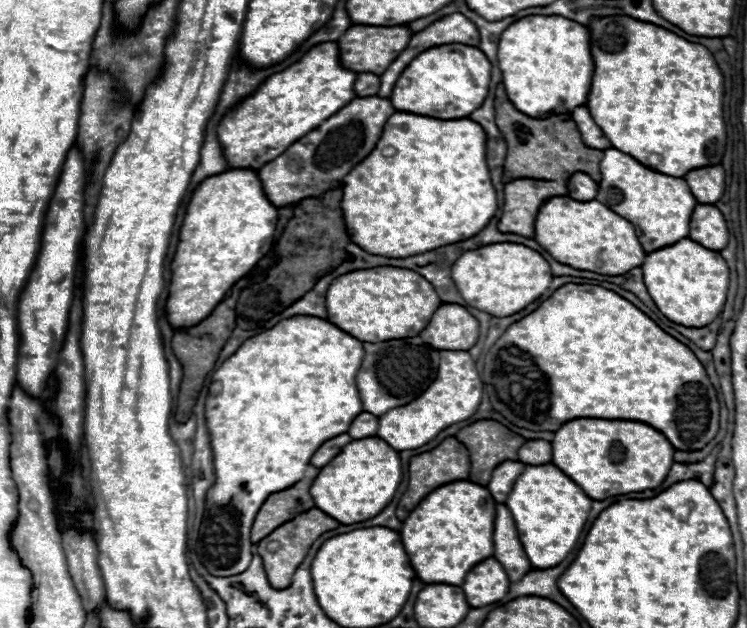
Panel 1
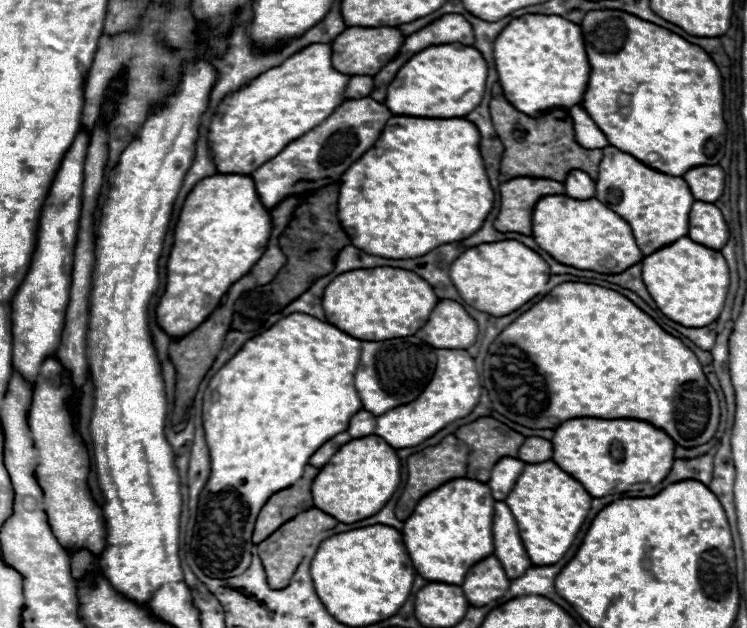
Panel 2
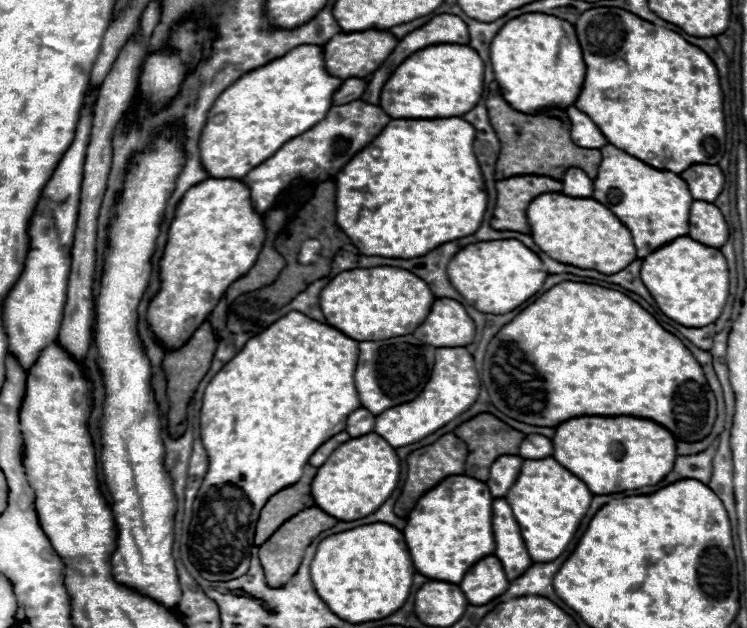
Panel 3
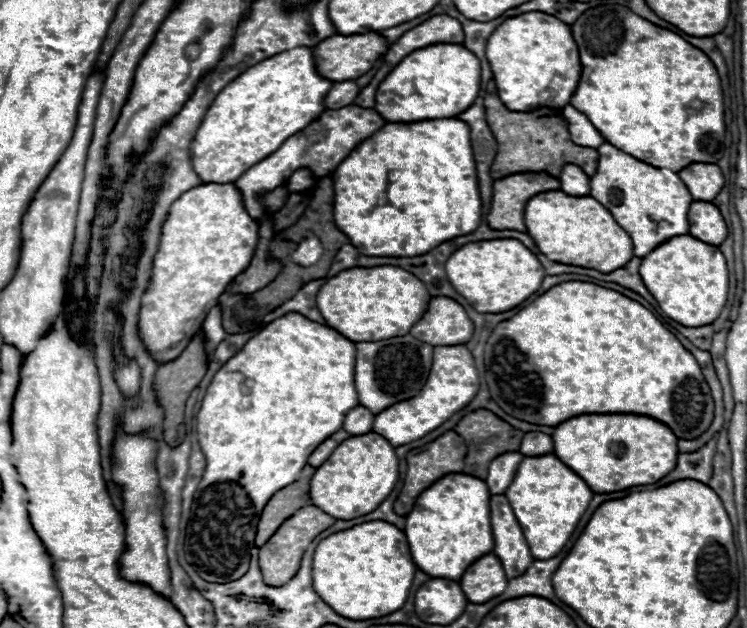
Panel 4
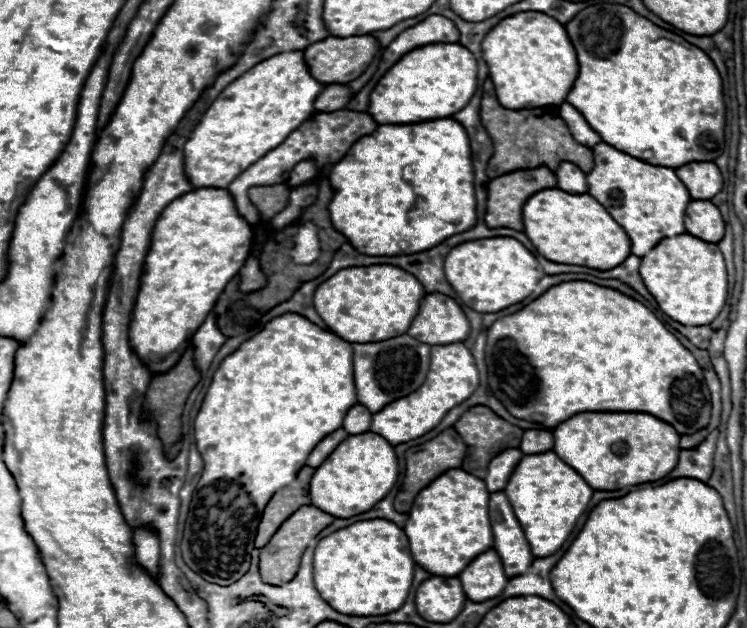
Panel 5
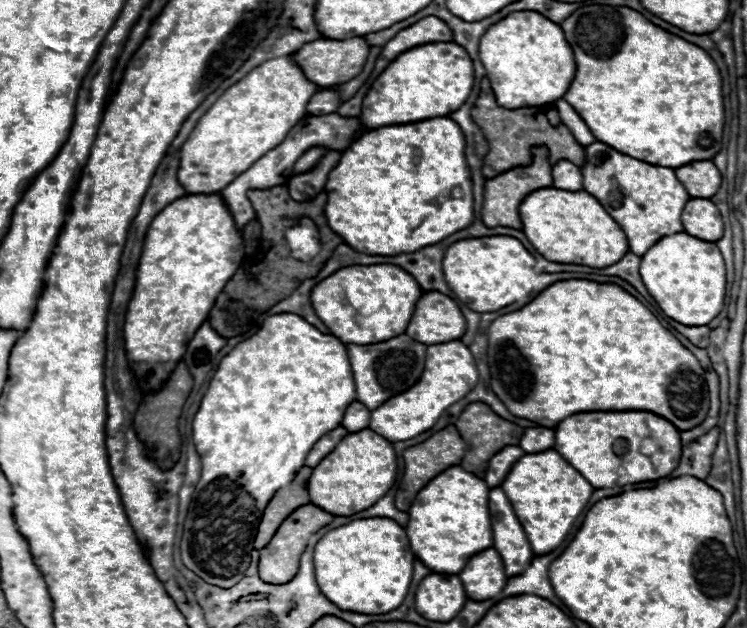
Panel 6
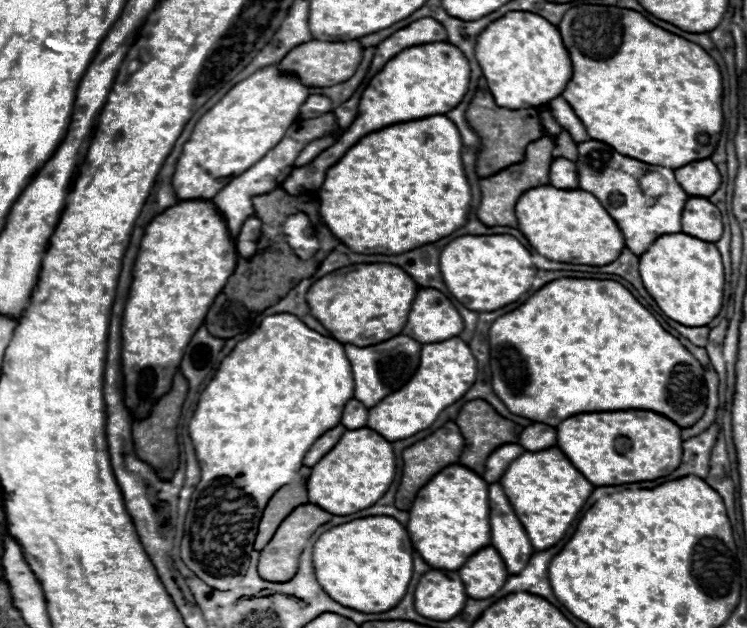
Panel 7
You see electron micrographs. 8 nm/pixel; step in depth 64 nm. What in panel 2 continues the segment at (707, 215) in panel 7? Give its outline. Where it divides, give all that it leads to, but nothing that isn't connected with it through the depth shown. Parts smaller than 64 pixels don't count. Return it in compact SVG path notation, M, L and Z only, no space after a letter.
M694 202L690 214L688 238L706 246L720 250L728 242L728 224L722 212L708 202Z

